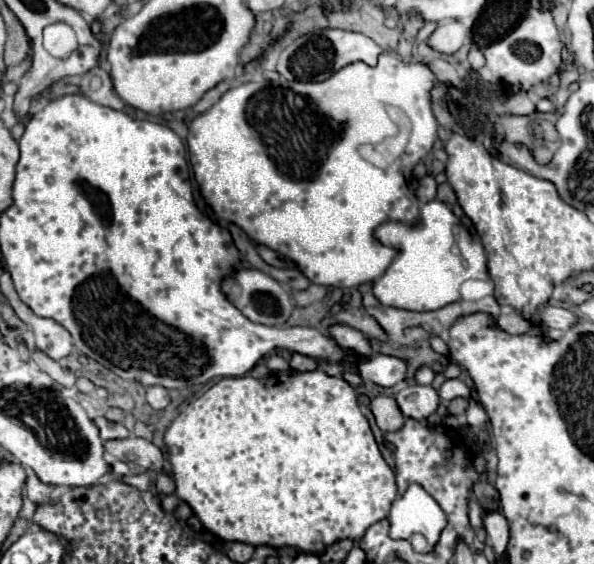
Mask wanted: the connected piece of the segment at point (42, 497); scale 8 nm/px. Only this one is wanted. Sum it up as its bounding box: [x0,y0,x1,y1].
[25,471,53,505]

